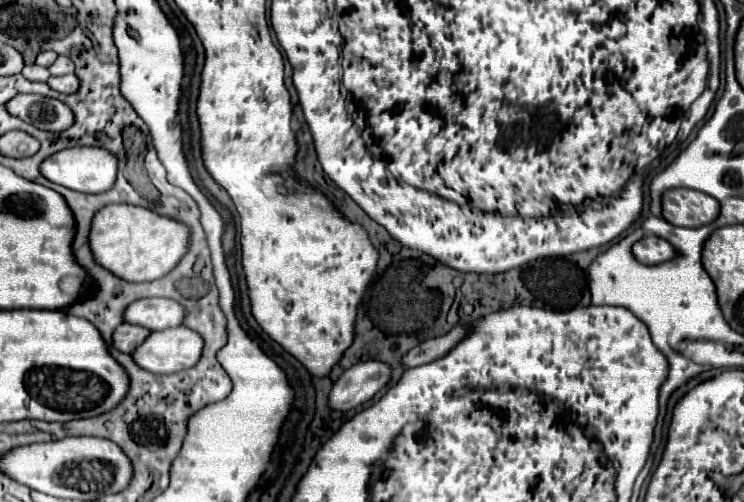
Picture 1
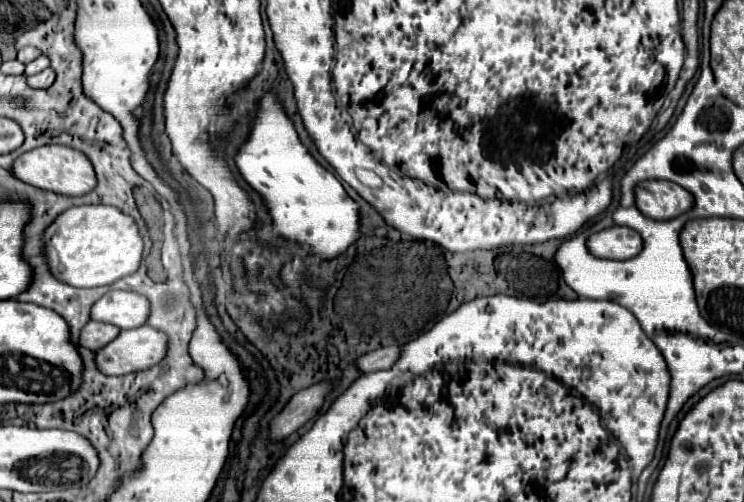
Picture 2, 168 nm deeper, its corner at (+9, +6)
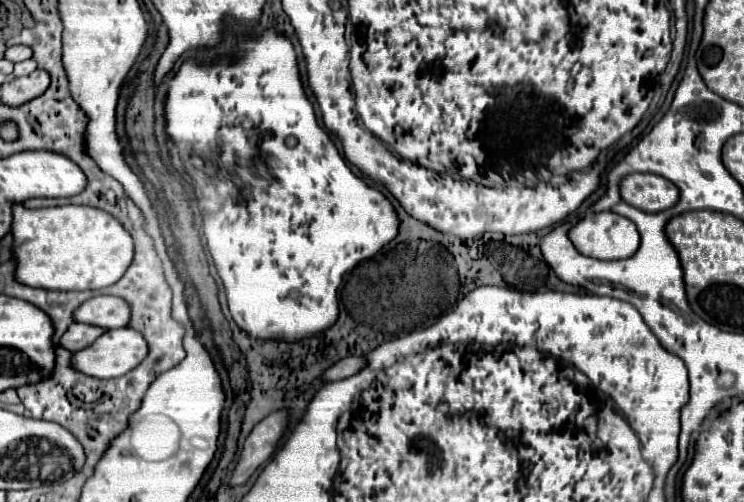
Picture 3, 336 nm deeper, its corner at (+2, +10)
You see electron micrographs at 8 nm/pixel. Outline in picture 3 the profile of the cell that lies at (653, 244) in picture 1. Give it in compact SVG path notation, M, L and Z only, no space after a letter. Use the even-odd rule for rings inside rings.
M612 211L584 217L570 229L570 239L582 255L594 259L626 259L640 247L636 225Z

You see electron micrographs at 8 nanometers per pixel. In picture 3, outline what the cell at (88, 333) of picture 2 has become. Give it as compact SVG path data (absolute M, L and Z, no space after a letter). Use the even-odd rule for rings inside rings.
M72 323L70 329L62 335L60 345L70 349L70 351L80 351L80 349L86 349L88 345L92 345L102 333L106 333L106 331L100 327L84 325L84 323Z

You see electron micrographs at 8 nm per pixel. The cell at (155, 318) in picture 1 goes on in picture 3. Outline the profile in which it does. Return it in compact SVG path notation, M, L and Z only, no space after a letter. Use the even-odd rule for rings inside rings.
M112 295L92 297L76 309L74 321L98 325L98 327L104 327L104 329L126 327L128 321L130 321L128 301L124 301L120 297L112 297Z

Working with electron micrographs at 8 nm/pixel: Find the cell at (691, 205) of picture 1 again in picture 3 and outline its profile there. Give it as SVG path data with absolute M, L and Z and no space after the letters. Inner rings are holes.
M632 173L624 177L620 183L620 193L626 203L648 213L658 213L674 207L680 195L672 181L646 173Z

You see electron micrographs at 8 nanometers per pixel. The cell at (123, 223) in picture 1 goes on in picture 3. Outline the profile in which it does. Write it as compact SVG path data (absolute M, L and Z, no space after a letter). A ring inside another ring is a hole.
M20 203L12 205L14 209L14 253L18 259L16 277L20 283L30 287L42 287L52 291L86 291L86 289L104 289L114 285L128 269L134 259L134 239L132 235L102 209L88 205L64 205L48 209L24 209Z

